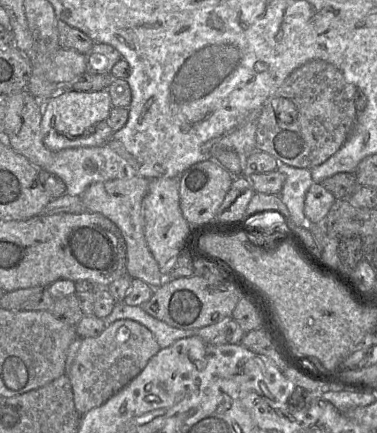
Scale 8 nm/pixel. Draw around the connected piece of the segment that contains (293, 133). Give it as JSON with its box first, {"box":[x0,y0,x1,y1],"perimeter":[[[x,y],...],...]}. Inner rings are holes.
{"box":[256,60,357,169],"perimeter":[[[322,60],[303,64],[264,101],[257,121],[256,150],[296,168],[312,169],[324,163],[340,149],[354,126],[357,91],[332,64]],[[283,100],[291,101],[296,108],[297,116],[292,122],[284,123],[277,118],[277,109]]]}

